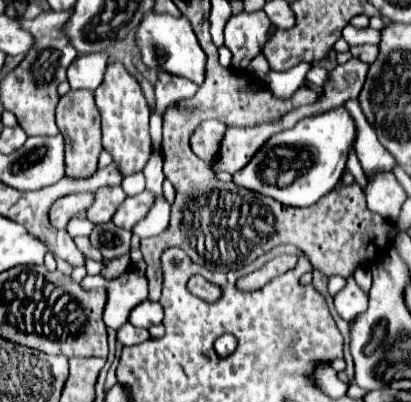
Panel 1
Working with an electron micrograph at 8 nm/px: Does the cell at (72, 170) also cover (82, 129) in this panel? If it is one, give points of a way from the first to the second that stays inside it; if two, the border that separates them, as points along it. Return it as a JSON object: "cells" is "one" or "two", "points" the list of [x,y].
{"cells":"one","points":[[82,150]]}

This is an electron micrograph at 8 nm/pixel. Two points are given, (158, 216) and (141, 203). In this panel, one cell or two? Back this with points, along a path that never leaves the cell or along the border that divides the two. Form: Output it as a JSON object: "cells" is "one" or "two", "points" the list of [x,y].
{"cells":"two","points":[[132,231],[132,228],[138,222],[140,222],[140,220],[147,218],[148,212],[150,212],[152,206],[156,203],[157,197]]}

